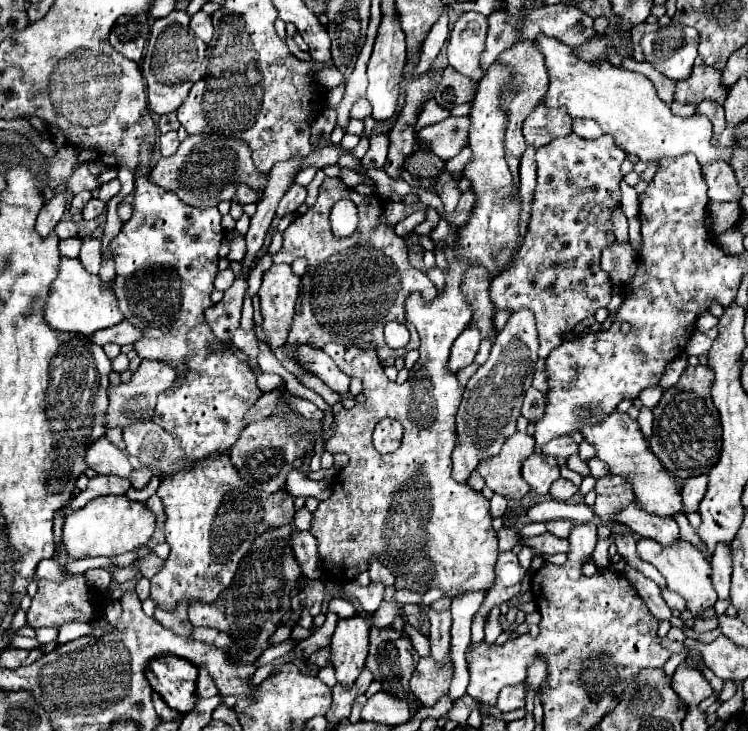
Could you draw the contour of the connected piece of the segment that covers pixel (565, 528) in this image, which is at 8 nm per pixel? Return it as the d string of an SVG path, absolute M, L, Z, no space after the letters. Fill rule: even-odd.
M551 520L551 522L547 522L547 532L555 534L557 538L567 538L571 528L573 528L573 522L569 522L569 520Z

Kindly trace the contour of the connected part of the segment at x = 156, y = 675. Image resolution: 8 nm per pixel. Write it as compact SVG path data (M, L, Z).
M159 654L145 666L145 676L155 692L161 694L161 698L171 706L173 710L187 714L195 708L195 682L197 682L197 666L185 658L173 656L173 654Z

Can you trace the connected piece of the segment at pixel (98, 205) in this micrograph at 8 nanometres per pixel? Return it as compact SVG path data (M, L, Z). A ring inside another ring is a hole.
M91 198L89 204L87 204L85 210L83 210L83 218L85 218L85 220L93 220L93 218L97 218L97 216L103 214L103 212L105 212L105 204L103 204L99 198Z

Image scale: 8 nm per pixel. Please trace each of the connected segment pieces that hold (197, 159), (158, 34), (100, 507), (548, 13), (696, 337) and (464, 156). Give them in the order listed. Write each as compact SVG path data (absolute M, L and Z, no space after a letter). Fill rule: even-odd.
M189 136L181 142L177 154L161 158L149 172L149 182L161 186L167 192L173 192L181 202L197 208L217 206L223 200L231 200L239 184L247 184L253 190L263 190L269 176L257 174L253 166L249 146L233 138L205 138Z
M171 12L165 18L159 18L151 26L149 42L145 46L145 56L141 62L141 72L147 82L147 98L151 112L163 116L175 112L187 98L191 86L201 80L201 62L205 60L207 44L201 42L189 28L187 12Z
M101 496L65 518L63 550L73 558L125 554L145 546L153 530L155 514L143 502L133 502L127 496Z
M557 4L557 6L543 6L537 10L529 10L525 14L507 14L505 10L499 10L497 14L489 16L489 34L487 34L487 46L485 52L481 54L481 66L489 68L497 56L507 50L509 46L515 46L521 40L533 40L539 32L545 32L547 36L553 36L569 46L581 46L585 42L589 42L589 38L595 38L593 34L593 18L589 18L585 12L581 12L577 6L569 6L569 4Z
M695 332L693 334L693 338L687 342L687 348L685 348L685 352L689 354L689 356L700 356L703 352L707 352L709 350L709 346L711 346L711 338L707 338L705 334L701 334L701 332Z
M465 146L465 148L455 156L455 158L447 160L447 170L453 172L453 174L461 174L463 168L471 162L471 158L473 158L473 152L469 150L469 146Z

